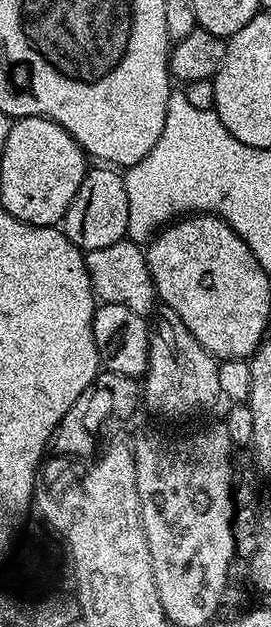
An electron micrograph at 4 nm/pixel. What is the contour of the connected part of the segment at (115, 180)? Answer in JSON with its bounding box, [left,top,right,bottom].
[62,165,130,253]

